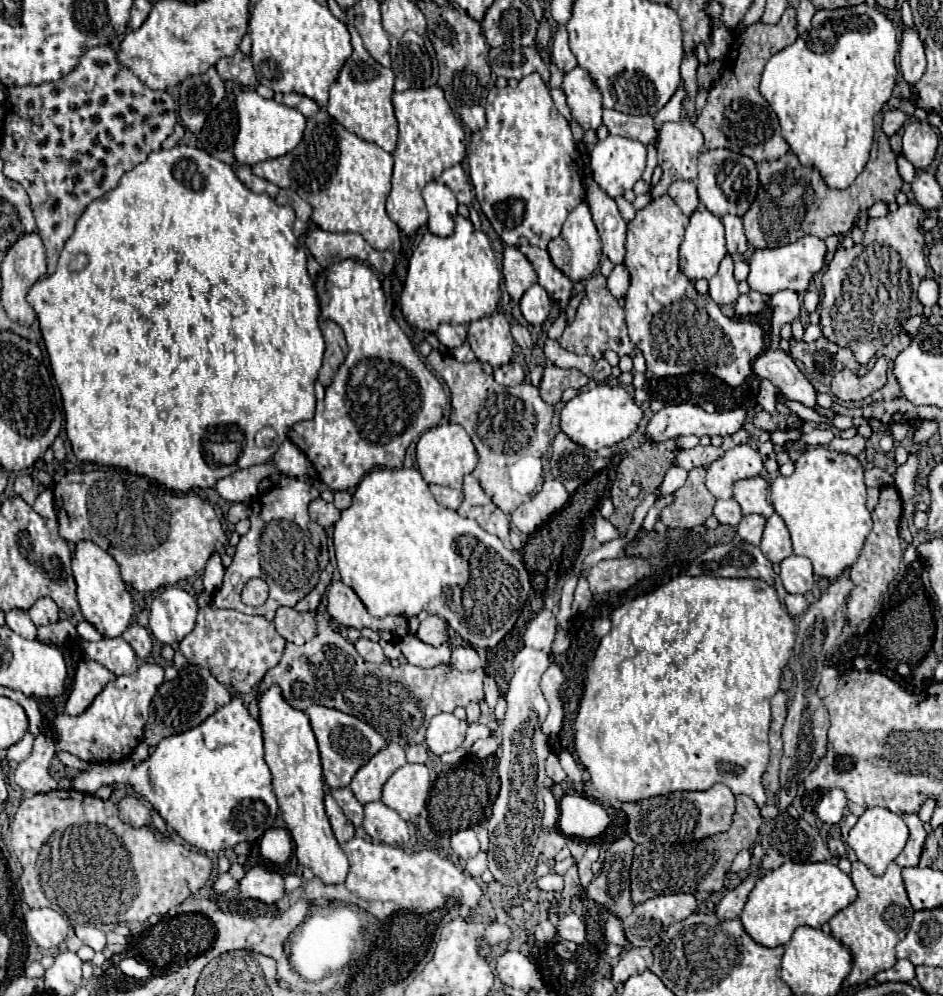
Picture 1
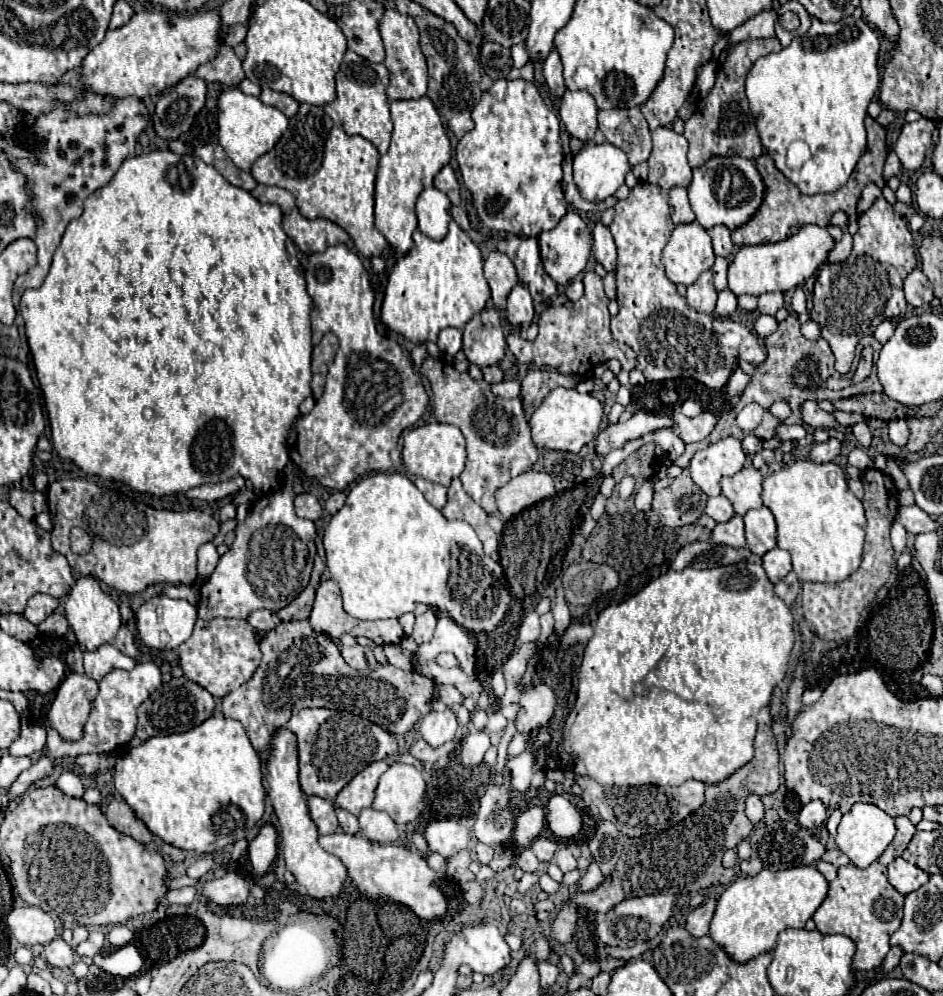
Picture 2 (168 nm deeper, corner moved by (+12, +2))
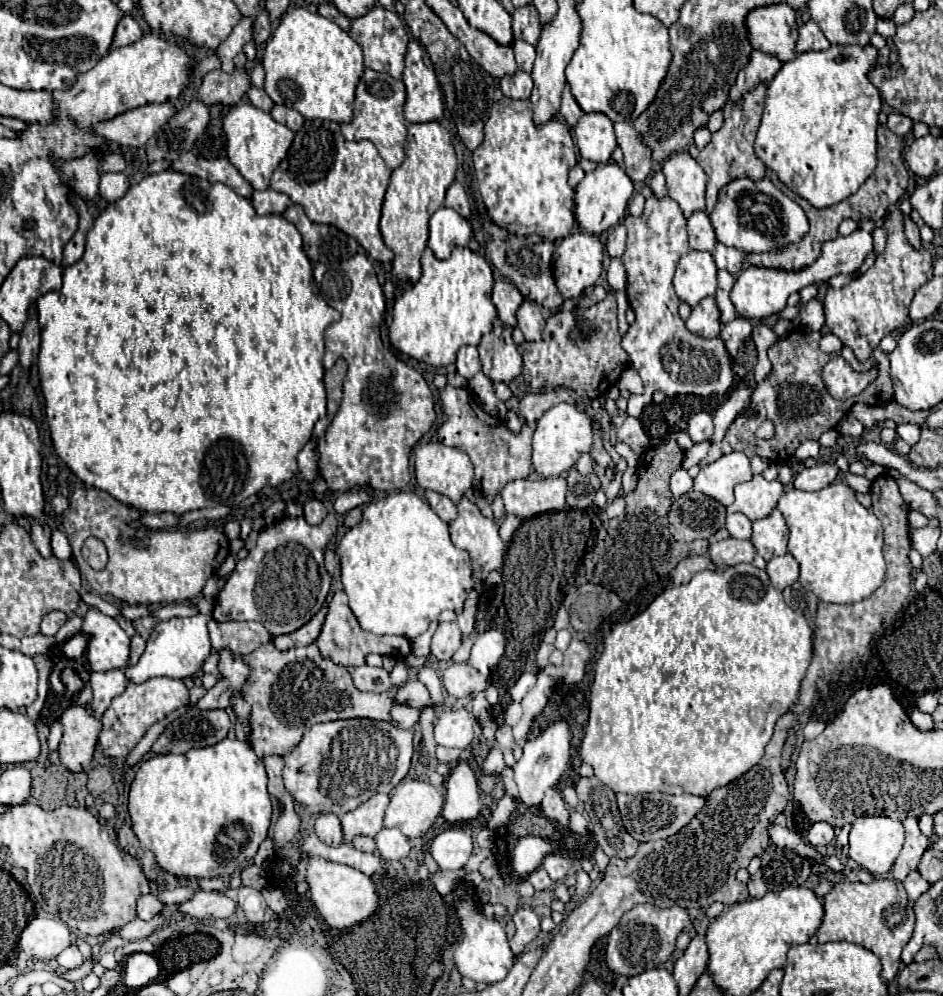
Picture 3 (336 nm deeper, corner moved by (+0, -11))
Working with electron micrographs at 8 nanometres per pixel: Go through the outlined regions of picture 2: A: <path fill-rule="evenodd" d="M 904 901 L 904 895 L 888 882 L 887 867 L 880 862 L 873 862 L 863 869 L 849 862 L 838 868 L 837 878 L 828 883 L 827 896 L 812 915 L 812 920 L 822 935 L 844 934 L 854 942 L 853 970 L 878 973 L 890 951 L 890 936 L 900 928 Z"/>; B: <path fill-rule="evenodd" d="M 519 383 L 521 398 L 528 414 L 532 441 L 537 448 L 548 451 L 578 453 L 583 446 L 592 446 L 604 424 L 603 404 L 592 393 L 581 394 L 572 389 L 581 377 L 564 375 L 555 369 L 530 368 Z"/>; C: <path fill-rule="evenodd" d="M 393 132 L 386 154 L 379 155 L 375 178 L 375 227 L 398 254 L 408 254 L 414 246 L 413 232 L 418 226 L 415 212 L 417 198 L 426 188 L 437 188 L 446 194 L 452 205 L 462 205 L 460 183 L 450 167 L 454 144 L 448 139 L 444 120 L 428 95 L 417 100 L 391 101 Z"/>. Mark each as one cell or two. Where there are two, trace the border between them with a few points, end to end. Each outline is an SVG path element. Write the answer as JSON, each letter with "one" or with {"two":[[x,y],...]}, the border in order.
{"A":"one","B":{"two":[[571,389],[562,386],[554,387],[529,412]]},"C":{"two":[[448,165],[446,164],[435,175],[432,180],[433,186]]}}

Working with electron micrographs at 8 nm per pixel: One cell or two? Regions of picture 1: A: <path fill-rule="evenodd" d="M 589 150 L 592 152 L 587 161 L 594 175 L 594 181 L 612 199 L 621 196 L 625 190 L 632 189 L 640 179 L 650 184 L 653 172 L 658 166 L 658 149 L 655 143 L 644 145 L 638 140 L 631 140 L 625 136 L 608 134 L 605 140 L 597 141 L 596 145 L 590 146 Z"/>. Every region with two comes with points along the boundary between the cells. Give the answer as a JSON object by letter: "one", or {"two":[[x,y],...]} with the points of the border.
{"A":{"two":[[647,145],[645,148],[646,163],[640,176],[641,178]]}}

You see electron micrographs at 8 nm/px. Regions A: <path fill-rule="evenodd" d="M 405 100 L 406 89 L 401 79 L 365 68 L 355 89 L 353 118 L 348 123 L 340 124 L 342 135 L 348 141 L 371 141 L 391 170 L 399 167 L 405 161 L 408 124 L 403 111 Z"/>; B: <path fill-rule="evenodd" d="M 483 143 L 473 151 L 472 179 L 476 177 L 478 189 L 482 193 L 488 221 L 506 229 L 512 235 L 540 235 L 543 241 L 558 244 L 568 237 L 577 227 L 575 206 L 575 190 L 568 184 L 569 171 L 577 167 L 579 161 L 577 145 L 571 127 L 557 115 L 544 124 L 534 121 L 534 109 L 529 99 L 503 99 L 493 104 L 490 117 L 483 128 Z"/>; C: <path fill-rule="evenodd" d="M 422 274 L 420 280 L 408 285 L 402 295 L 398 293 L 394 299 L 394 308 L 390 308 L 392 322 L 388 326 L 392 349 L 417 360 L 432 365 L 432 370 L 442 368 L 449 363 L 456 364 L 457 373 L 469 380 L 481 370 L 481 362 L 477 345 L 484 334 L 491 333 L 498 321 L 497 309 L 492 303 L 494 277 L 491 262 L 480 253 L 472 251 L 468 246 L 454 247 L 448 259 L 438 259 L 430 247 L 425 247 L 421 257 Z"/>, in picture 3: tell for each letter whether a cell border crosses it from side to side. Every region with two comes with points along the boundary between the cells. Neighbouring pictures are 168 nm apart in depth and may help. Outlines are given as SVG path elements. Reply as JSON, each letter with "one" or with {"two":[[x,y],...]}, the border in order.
{"A":"one","B":"one","C":{"two":[[476,346],[460,346],[455,355],[455,362]]}}

